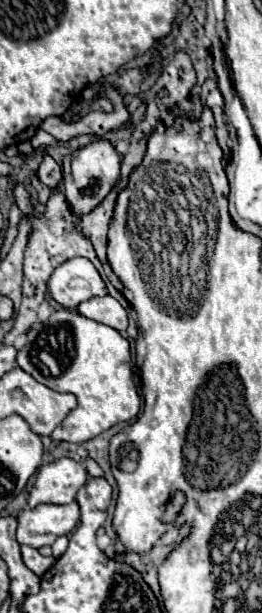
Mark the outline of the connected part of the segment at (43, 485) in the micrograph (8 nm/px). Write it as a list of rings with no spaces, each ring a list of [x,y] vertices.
[[[62,457],[44,467],[36,475],[36,483],[28,495],[28,505],[36,507],[40,503],[72,503],[80,487],[86,485],[88,471],[82,463]]]

